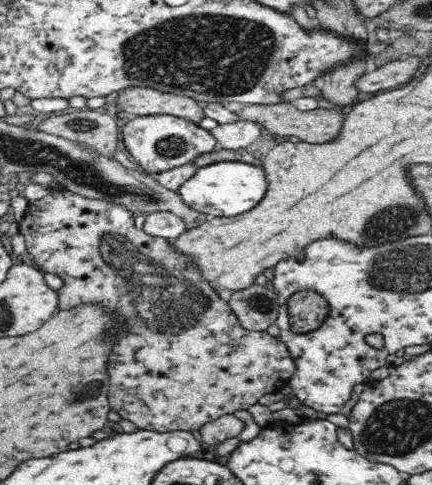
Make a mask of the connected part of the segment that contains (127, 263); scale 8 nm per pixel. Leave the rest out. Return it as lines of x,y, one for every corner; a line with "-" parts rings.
51,190
45,197
28,202
23,214
17,220
18,231
23,235
26,256
31,257
35,263
46,273
52,273
63,280
63,287
57,291
57,311
70,311
80,306
97,306
105,314
119,318
119,322
104,329
104,337
110,339
110,350
107,354
107,375
113,389
109,389
108,404
110,409
119,413
121,418
129,419
139,429
153,430
154,432
172,432
177,430
195,431
201,429
202,425
224,416
233,414
239,409
248,409
250,405
257,403
257,400
267,394
279,393
287,386
291,374
294,372
294,363
288,349
283,345
280,338
272,337
266,331
249,331
244,329
235,316
227,300
218,295
213,287
203,277
196,258
193,255
182,253
176,249
171,241
162,237
153,237
142,229
133,226
133,212
129,211
123,204
109,200
85,197
83,192
69,190

